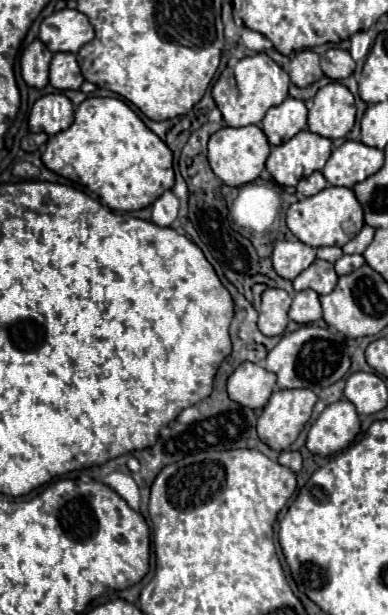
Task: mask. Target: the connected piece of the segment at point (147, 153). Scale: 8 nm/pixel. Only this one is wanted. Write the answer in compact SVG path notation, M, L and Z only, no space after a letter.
M88 97L82 101L74 123L48 139L42 161L50 171L88 189L114 211L144 209L174 185L172 151L116 97Z

